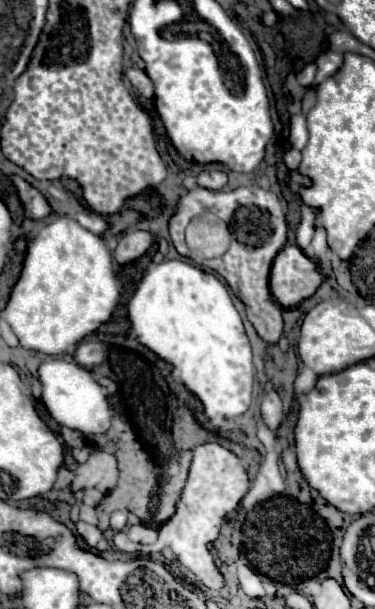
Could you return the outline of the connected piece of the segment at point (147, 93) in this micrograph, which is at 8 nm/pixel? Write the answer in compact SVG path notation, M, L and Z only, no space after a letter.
M129 67L125 69L125 75L127 79L131 81L131 85L143 95L143 97L153 97L153 83L151 79L145 75L145 71L137 69L137 67Z

